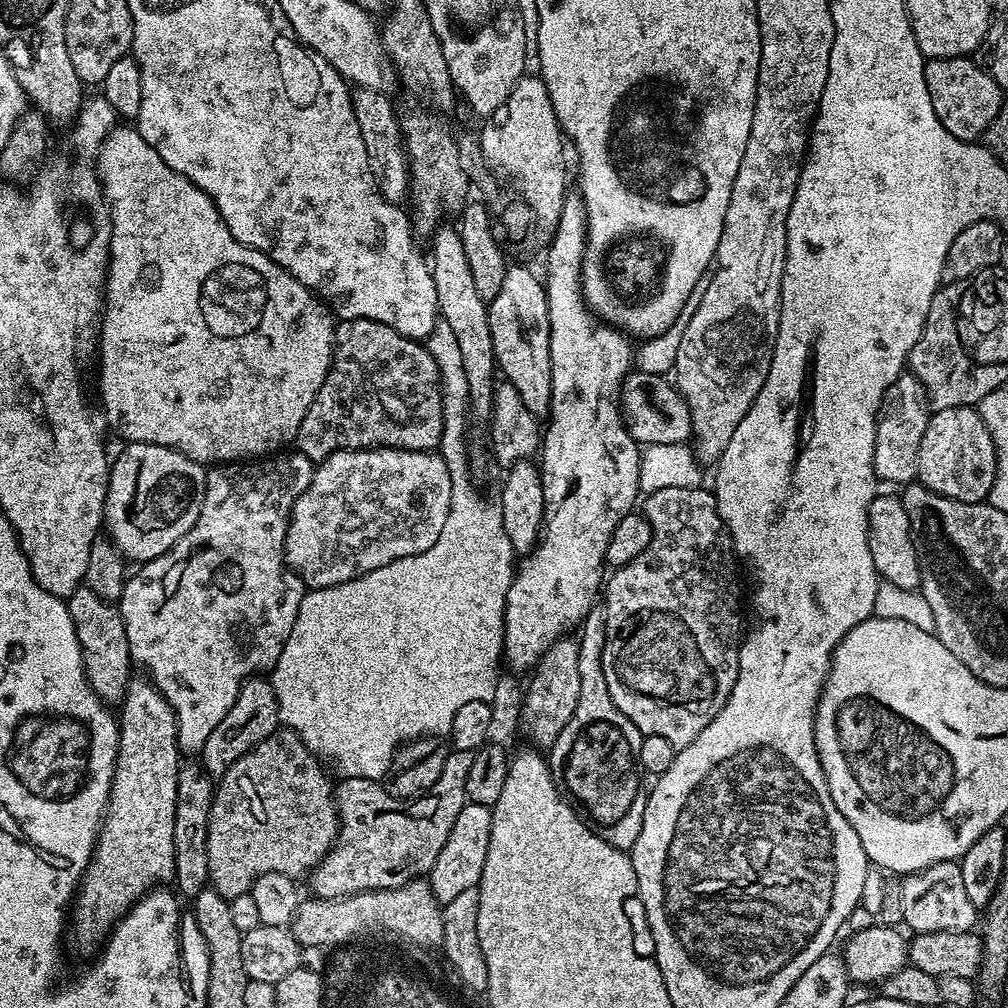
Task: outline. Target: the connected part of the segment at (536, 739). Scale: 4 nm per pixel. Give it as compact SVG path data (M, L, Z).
M561 638L541 654L536 663L532 681L524 692L524 709L520 712L520 724L528 735L529 745L540 750L551 749L553 742L562 734L566 722L570 722L570 714L574 714L574 706L578 706L578 646L579 639Z

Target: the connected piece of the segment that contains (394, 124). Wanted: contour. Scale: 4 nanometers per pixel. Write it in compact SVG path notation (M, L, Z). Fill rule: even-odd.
M356 88L352 92L352 109L354 118L358 118L358 130L362 130L362 142L366 146L366 158L376 189L389 203L400 206L409 195L408 151L404 148L404 136L400 132L398 108L386 97L384 92L376 92L372 88Z

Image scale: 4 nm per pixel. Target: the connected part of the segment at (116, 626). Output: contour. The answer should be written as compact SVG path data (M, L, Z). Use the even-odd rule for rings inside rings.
M87 586L77 588L76 593L67 597L68 616L72 619L74 639L80 644L80 657L84 659L84 673L88 679L88 684L94 689L96 696L110 704L119 703L128 691L128 681L134 672L130 646L126 642L126 626L120 617L119 607L115 603L98 598L94 590Z

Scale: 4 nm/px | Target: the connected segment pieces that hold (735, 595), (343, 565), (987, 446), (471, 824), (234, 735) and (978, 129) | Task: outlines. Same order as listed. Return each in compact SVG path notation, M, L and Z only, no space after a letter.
M670 486L667 490L654 490L647 493L642 500L642 515L650 522L652 537L650 546L634 558L626 566L615 569L607 577L602 588L602 607L604 609L604 645L602 646L602 674L606 674L606 686L610 686L610 698L634 726L644 736L657 736L666 738L675 748L682 749L726 706L730 698L730 690L734 690L734 682L738 678L738 658L740 657L740 646L742 643L742 631L740 632L740 580L736 577L736 564L738 568L738 557L732 551L732 539L728 533L728 527L722 522L718 514L715 491L706 490L707 487L687 488L686 486Z
M351 448L345 452L330 454L315 465L310 486L297 498L288 514L284 560L288 563L289 568L299 576L305 589L311 590L326 586L338 586L342 582L350 582L370 570L378 570L378 566L386 566L398 558L421 554L424 550L429 550L430 546L434 546L434 542L438 542L438 534L441 533L442 526L446 523L446 514L450 514L451 493L452 483L450 482L448 464L436 450L411 452L405 448Z
M972 406L937 408L928 417L922 446L918 446L916 480L934 494L967 504L983 504L992 495L996 477L996 447L986 422Z
M465 802L462 810L458 810L458 818L454 818L454 827L446 838L446 846L438 853L438 862L426 877L432 888L434 898L442 906L449 904L458 894L476 888L482 878L482 866L486 866L486 850L490 850L490 822L492 809L487 804Z
M249 678L244 681L240 688L240 697L226 710L226 718L210 730L210 738L206 738L202 753L202 767L209 776L219 778L223 776L225 770L242 754L249 752L254 745L270 738L277 728L281 727L280 715L278 714L278 698L272 689L271 679Z
M968 56L929 59L924 65L924 77L926 90L930 90L934 114L938 114L938 122L942 122L942 126L946 126L946 130L954 134L954 138L979 141L1000 109L1001 81L995 80L984 67Z

